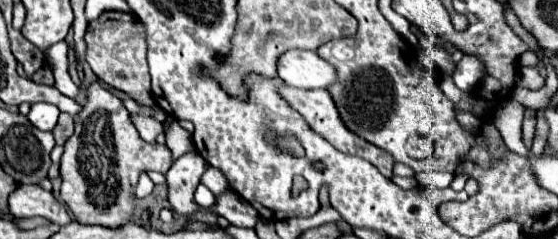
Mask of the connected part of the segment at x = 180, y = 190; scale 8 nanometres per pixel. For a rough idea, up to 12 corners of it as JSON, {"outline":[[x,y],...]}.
{"outline":[[197,151],[167,171],[169,201],[177,213],[197,211],[193,191],[209,165]]}

